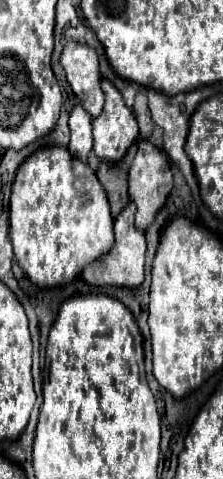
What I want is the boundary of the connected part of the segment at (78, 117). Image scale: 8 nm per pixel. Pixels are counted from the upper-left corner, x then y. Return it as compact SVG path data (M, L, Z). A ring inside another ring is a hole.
M76 104L70 112L70 144L68 150L72 156L78 156L78 160L86 162L88 154L92 152L92 118L90 114Z

